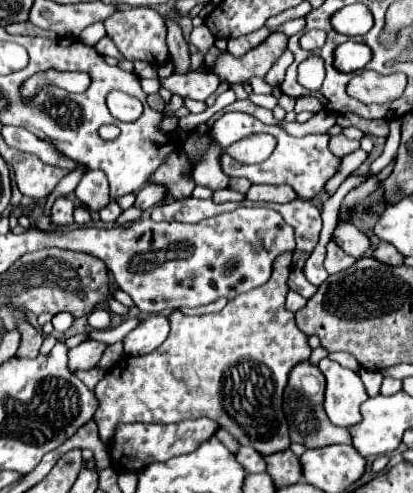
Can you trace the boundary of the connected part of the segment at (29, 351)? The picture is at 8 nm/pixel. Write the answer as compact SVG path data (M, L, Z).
M26 318L16 320L16 330L22 334L18 356L20 358L36 358L40 352L40 346L42 346L42 336L36 332L36 328Z

